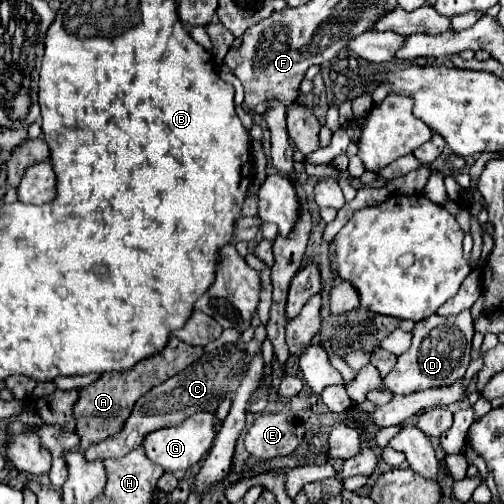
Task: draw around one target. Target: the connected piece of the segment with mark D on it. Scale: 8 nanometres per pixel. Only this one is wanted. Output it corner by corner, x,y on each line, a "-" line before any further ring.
470,310
460,312
458,316
430,316
428,320
422,320
414,326
412,330
412,346
398,356
396,366
392,368
392,374
385,378
379,376
378,370
368,364
356,374
354,382
346,384
346,390
354,402
364,402
364,396
368,390
380,390
380,386
386,386
394,394
408,396
410,392
420,392
428,388
440,388
440,386
450,386
456,380
464,378
464,372
470,362
470,352
472,352
472,316

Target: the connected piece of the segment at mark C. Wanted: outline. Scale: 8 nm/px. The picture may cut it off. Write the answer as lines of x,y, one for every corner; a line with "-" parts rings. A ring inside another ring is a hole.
258,326
254,338
244,344
242,340
238,340
236,344
224,344
220,348
216,348
214,352
204,354
200,360
196,360
194,364
190,364
188,368
184,368
184,372
172,376
170,380
166,380
164,384
158,384
156,388
152,388
148,394
144,394
132,408
132,414
128,416
128,420
124,422
124,428
108,438
102,440
100,444
92,444
92,448
88,448
84,452
84,456
88,460
96,460
96,458
122,458
128,452
132,452
134,448
142,446
142,440
146,434
160,430
160,428
168,428
168,426
176,426
180,424
184,418
200,412
200,410
216,410
220,400
218,394
228,392
228,390
236,390
240,386
240,380
246,374
248,362
252,360
252,356
260,350
262,342
266,340
266,328

